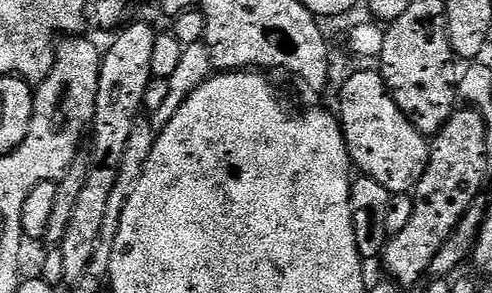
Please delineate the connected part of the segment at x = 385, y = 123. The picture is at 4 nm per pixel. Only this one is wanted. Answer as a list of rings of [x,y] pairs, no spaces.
[[[359,71],[347,79],[340,91],[339,100],[339,120],[349,148],[350,162],[356,168],[358,165],[364,176],[387,187],[389,194],[412,194],[429,162],[430,142],[426,134],[420,133],[407,119],[407,115],[399,111],[380,72]]]

